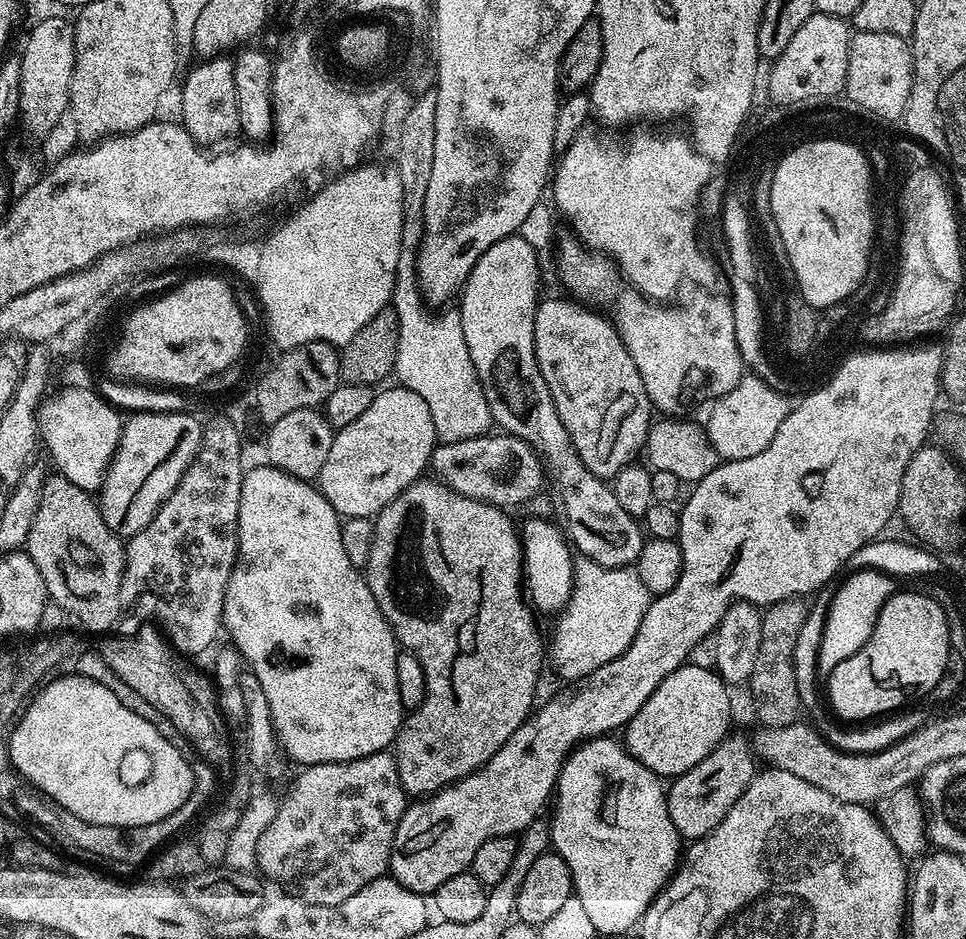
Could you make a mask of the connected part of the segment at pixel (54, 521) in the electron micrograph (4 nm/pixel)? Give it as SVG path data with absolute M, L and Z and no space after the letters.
M64 476L53 477L43 488L25 549L38 567L53 603L92 632L108 630L122 611L120 592L125 543L102 522L99 505L91 493Z

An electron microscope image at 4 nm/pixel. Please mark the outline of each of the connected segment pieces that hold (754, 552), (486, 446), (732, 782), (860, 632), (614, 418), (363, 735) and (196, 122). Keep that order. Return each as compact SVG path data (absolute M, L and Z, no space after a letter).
M916 342L911 346L872 346L867 350L856 350L845 355L844 372L840 372L840 376L836 376L836 380L832 380L831 384L824 385L823 391L815 391L805 395L799 401L801 404L797 408L795 405L789 411L788 417L782 422L782 426L778 426L778 434L774 434L774 438L770 442L770 446L766 446L766 450L762 450L750 458L724 460L718 463L716 467L710 468L709 472L694 484L691 489L693 492L689 494L688 501L686 501L686 496L683 501L683 504L685 503L684 508L679 509L680 539L678 543L682 554L682 570L678 582L670 591L659 593L649 603L646 614L642 618L642 626L638 626L638 634L634 634L634 642L630 642L628 649L618 658L614 658L614 662L606 662L606 666L598 666L598 670L594 670L588 676L585 676L573 687L576 688L573 692L564 692L561 696L546 701L544 705L541 703L532 715L524 721L524 725L518 730L514 730L514 734L510 734L508 741L479 770L471 772L469 776L458 782L449 784L447 788L441 788L439 792L433 792L430 796L409 803L398 822L398 830L392 843L392 862L390 865L392 879L397 880L402 886L406 886L411 892L432 894L435 893L438 886L442 886L442 882L446 882L446 878L454 878L454 874L469 871L474 862L474 854L478 854L478 846L482 846L482 842L486 842L495 836L515 837L516 832L531 826L532 819L540 812L540 807L547 800L549 803L550 797L553 795L556 779L560 776L560 767L564 764L565 756L585 738L607 736L615 733L615 728L620 730L627 726L634 718L634 714L638 714L638 710L642 710L642 706L646 706L646 698L650 698L650 694L654 694L654 690L658 690L660 683L670 674L674 674L674 670L678 670L683 664L689 663L691 656L688 655L707 636L709 639L715 633L729 606L736 601L767 606L783 600L808 598L811 592L816 592L823 584L830 583L835 578L836 571L845 567L847 560L856 550L876 540L883 533L880 531L891 522L892 516L894 520L897 515L900 507L902 474L906 474L906 466L910 462L910 458L914 458L914 454L920 448L925 447L927 440L924 439L927 438L928 431L931 428L933 431L934 428L932 415L936 412L936 395L939 397L942 392L940 371L944 361L944 349L939 343L937 345L928 343L932 342Z
M492 434L456 444L441 443L433 449L429 467L441 483L456 493L505 510L512 510L515 504L530 499L536 488L546 484L546 473L538 453L522 438L507 434Z
M729 734L714 751L702 758L702 762L698 762L698 766L675 777L667 785L666 795L670 822L674 822L674 830L678 830L680 837L685 841L695 842L709 836L722 822L722 818L730 814L734 802L738 802L738 798L742 798L744 791L750 786L758 771L758 764L755 763L757 761L749 745L744 745L743 738Z
M862 569L853 571L847 576L848 578L832 600L822 632L822 640L816 660L822 676L831 673L839 662L845 661L846 658L850 658L850 655L857 653L869 640L881 606L892 595L892 589L890 589L891 577L879 572L879 570Z
M575 299L544 300L534 314L534 354L574 450L595 476L615 478L645 451L654 409L616 327Z
M271 466L264 468L249 467L244 474L242 494L238 506L238 530L236 531L236 565L230 574L230 582L226 586L224 605L222 606L222 628L230 639L231 647L240 653L243 663L252 667L256 680L260 683L263 703L272 715L273 730L279 740L283 755L297 760L300 766L310 764L333 764L343 760L357 760L375 752L383 752L393 747L396 733L406 715L406 709L398 698L398 668L396 654L398 645L395 634L390 630L382 610L378 610L378 602L374 602L374 594L370 594L370 586L364 581L361 569L352 565L348 557L348 548L344 545L344 536L340 533L342 518L330 506L330 502L315 483L300 480L282 469Z
M226 56L209 57L199 62L200 64L187 74L182 86L180 122L197 144L216 146L223 143L222 140L237 135L240 129L234 90L234 62Z

